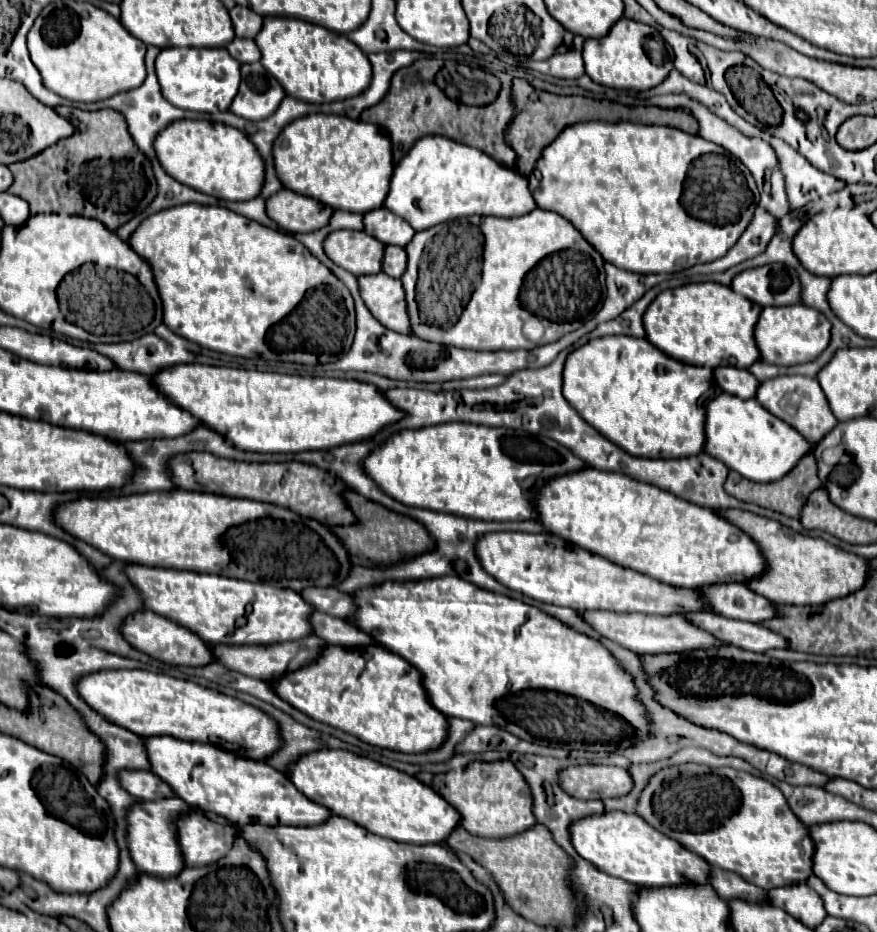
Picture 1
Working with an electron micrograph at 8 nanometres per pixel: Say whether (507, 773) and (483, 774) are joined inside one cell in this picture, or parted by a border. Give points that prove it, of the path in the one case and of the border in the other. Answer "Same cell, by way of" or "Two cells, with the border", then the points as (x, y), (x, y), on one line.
Same cell, by way of (495, 769)

